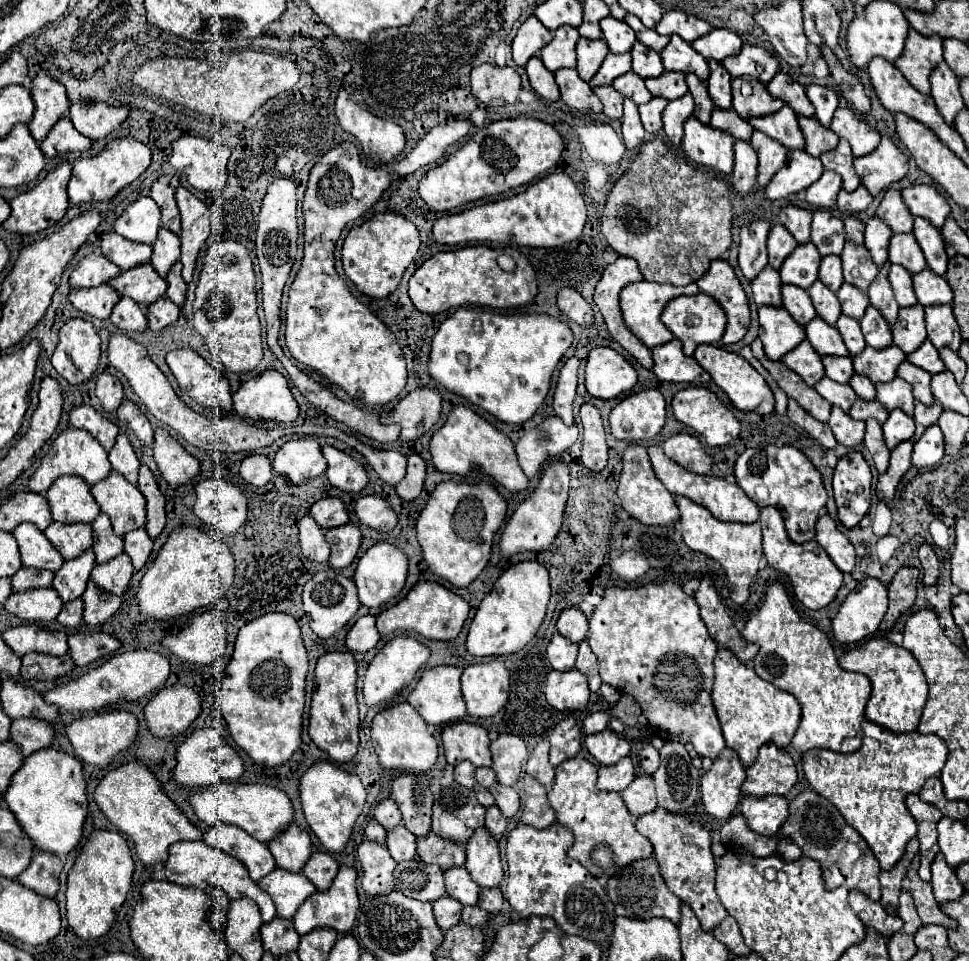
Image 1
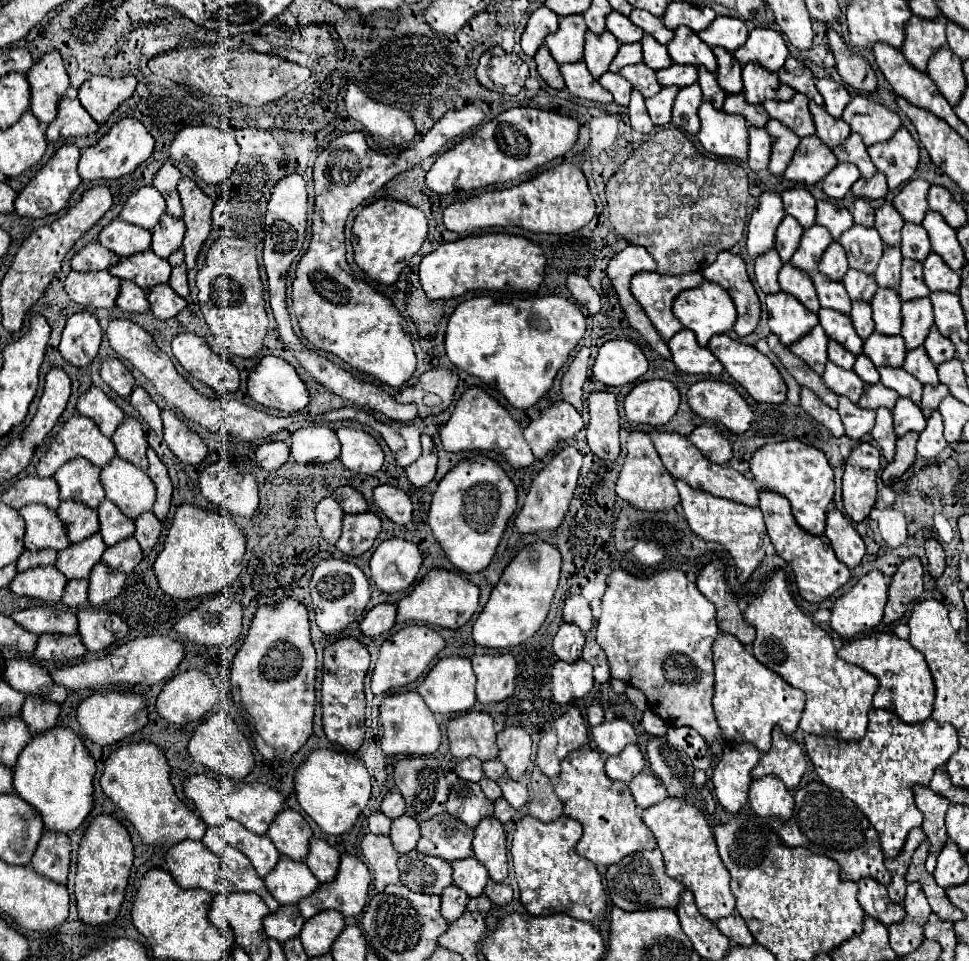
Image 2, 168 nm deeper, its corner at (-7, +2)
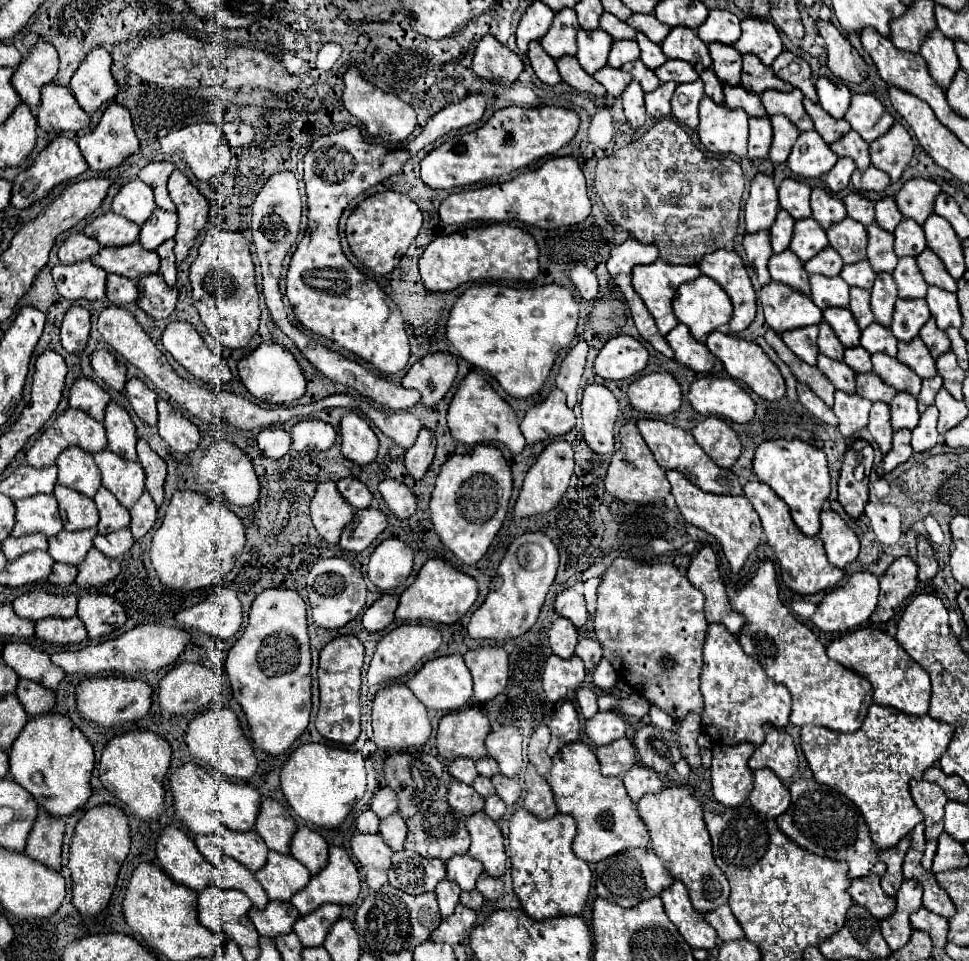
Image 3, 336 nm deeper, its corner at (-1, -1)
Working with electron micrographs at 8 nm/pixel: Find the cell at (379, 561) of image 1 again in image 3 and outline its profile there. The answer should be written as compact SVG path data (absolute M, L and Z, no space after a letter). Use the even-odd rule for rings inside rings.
M386 539L370 555L368 577L382 591L396 589L408 579L412 559L414 557L408 543L400 539Z

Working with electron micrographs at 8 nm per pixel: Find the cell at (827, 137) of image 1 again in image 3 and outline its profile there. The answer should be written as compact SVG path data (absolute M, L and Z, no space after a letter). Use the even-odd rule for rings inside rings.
M804 99L804 109L808 111L808 115L812 117L816 131L820 133L820 137L830 145L834 141L838 141L842 135L846 135L850 131L850 125L844 119L834 119L830 117L818 103L812 103L810 99Z

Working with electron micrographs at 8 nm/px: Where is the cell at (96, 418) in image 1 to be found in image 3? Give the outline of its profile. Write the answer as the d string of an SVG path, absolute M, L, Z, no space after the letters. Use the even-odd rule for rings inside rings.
M78 377L70 389L70 407L82 409L96 421L104 419L104 409L108 401L110 401L108 393L102 387L98 387L96 381L86 377Z

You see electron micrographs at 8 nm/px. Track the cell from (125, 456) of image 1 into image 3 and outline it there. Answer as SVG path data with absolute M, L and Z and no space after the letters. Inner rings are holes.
M110 401L106 407L104 427L108 435L108 447L124 459L138 461L136 457L136 427L124 407Z

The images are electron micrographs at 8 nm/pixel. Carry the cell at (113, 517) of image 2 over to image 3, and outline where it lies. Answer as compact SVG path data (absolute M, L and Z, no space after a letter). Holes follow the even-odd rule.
M100 487L98 493L94 495L94 503L100 513L100 523L98 523L98 533L108 535L112 531L118 531L122 527L130 525L130 513L126 507L118 503L118 499L106 489Z

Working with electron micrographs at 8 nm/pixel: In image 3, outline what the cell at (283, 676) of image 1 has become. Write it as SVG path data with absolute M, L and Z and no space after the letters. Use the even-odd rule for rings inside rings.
M282 587L262 591L250 609L248 627L226 657L226 673L236 701L242 705L254 743L268 755L282 755L304 733L310 701L310 637L304 599Z

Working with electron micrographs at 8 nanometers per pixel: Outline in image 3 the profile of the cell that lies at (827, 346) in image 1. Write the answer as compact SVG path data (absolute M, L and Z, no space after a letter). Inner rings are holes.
M836 307L836 309L824 309L822 313L826 323L836 331L844 347L860 345L860 329L858 329L858 323L852 319L854 315L850 313L850 309Z

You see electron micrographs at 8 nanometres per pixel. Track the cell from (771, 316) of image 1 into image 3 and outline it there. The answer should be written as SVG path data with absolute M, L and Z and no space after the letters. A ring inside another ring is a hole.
M772 281L770 285L764 285L760 291L760 301L766 323L776 333L818 325L822 321L822 311L812 303L812 299L800 291L794 291L794 287L786 287L784 283Z

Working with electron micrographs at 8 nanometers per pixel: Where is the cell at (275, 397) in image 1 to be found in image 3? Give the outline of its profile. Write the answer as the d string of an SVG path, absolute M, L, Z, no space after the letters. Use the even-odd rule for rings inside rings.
M272 341L260 343L252 353L248 353L244 359L240 359L238 361L238 375L242 377L242 383L246 385L246 389L258 401L294 403L306 391L306 379L304 379L304 373L296 361L296 357L284 345L272 343Z

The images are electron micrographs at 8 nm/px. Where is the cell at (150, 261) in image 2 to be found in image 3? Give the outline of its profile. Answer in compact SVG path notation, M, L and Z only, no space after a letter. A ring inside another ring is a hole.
M138 241L122 247L104 247L94 255L94 265L102 267L106 273L124 275L132 281L144 273L158 273L160 257L156 251L146 251Z

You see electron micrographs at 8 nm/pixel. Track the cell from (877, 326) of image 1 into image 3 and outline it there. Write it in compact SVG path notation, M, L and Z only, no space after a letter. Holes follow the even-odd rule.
M876 275L874 287L872 287L872 311L878 323L884 327L890 327L892 323L892 311L894 303L898 299L896 283L892 275Z

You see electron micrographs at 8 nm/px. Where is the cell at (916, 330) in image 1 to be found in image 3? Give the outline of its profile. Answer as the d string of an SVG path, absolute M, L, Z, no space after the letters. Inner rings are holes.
M898 299L890 331L900 341L910 341L918 335L920 327L930 319L924 299Z

